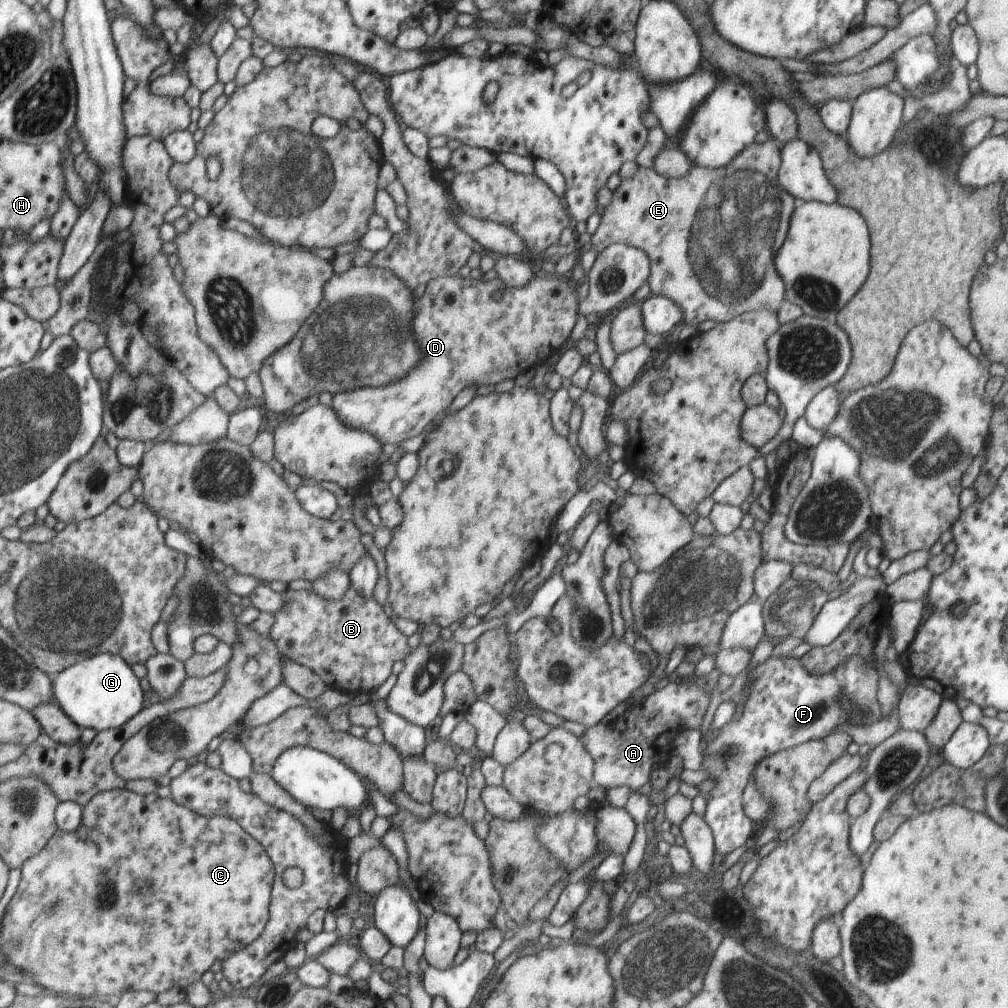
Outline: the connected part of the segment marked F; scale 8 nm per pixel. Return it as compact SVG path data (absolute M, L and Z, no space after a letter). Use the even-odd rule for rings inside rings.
M778 656L778 657L770 657L764 664L760 664L756 669L754 669L748 676L747 680L750 678L754 679L754 685L752 688L752 693L750 696L748 696L748 700L746 700L746 707L744 708L743 716L738 721L734 721L733 718L726 724L722 726L722 728L718 728L721 730L720 735L710 735L708 743L708 752L704 752L701 748L701 753L703 754L703 764L702 767L699 767L698 769L708 769L708 772L710 772L710 779L716 779L717 786L714 788L710 793L712 794L712 798L710 800L706 800L707 802L707 810L706 814L703 817L705 819L705 822L708 824L708 827L710 828L710 831L713 833L713 840L715 843L715 850L717 851L717 854L720 854L721 856L727 856L728 854L731 854L734 850L737 850L738 848L742 848L748 842L748 839L753 835L755 832L755 822L752 821L749 817L746 817L746 814L743 812L743 805L742 805L742 796L743 796L743 789L745 788L745 785L748 783L748 776L751 771L754 771L754 768L758 766L758 764L761 763L761 761L770 755L773 755L776 752L779 752L783 749L788 749L797 745L802 745L803 743L806 743L807 741L813 740L813 739L822 739L825 738L831 730L838 726L838 724L841 724L849 719L849 715L839 706L839 703L837 702L837 698L839 697L840 693L846 693L852 700L855 705L858 705L863 711L866 711L869 714L869 718L867 719L866 725L871 725L872 723L875 723L876 721L879 721L881 719L881 709L879 708L878 702L877 702L877 670L876 668L868 667L861 657L853 657L852 659L849 659L845 664L842 664L842 667L839 667L836 671L833 671L830 675L822 675L820 677L816 677L813 675L810 675L804 668L801 666L801 663L799 662L799 659L790 658L787 656Z

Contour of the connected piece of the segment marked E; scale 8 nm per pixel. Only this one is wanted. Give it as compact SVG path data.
M771 138L764 144L754 142L734 156L726 167L696 165L684 177L666 178L640 165L632 179L621 178L612 203L599 210L602 221L591 237L593 248L600 252L614 243L625 243L641 249L651 265L648 282L652 294L672 300L683 313L689 330L709 320L726 323L748 311L778 312L785 300L785 285L775 268L775 257L785 242L798 204L779 185L781 148L780 142Z

